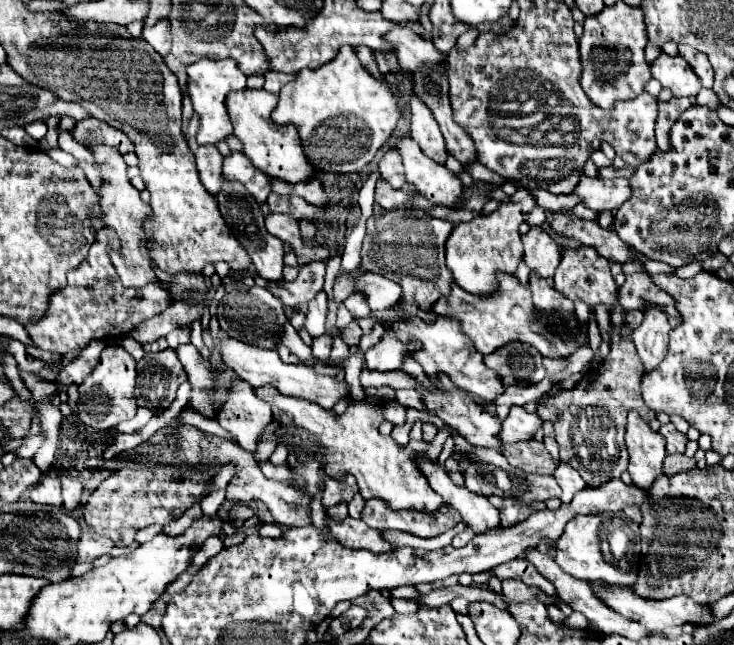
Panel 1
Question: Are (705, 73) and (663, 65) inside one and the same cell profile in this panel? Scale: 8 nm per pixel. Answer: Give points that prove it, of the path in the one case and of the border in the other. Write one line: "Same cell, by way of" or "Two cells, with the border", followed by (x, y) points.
Two cells, with the border (679, 55), (684, 60), (686, 60), (687, 65), (690, 65), (691, 69), (694, 69), (694, 72), (698, 75), (699, 81), (701, 81), (703, 87)

